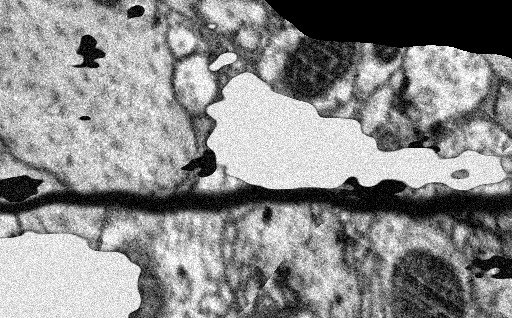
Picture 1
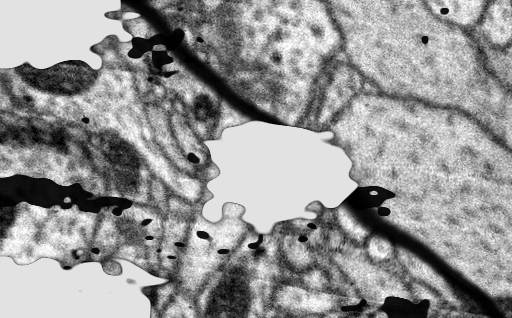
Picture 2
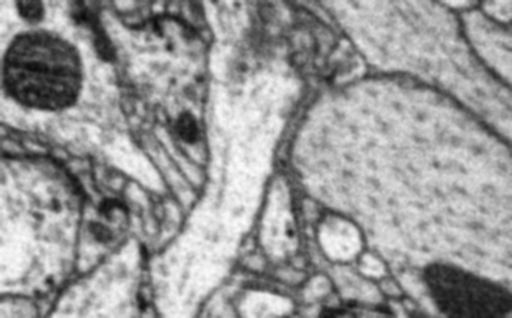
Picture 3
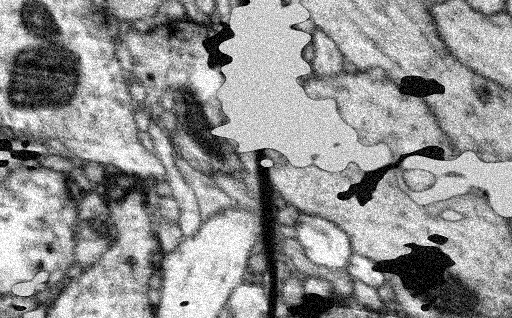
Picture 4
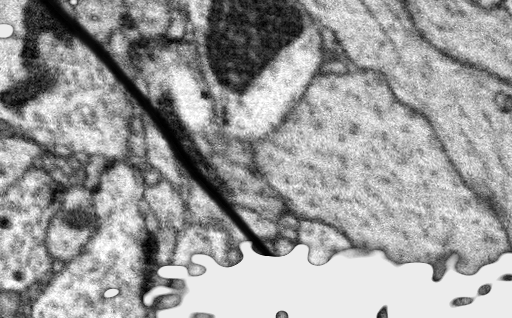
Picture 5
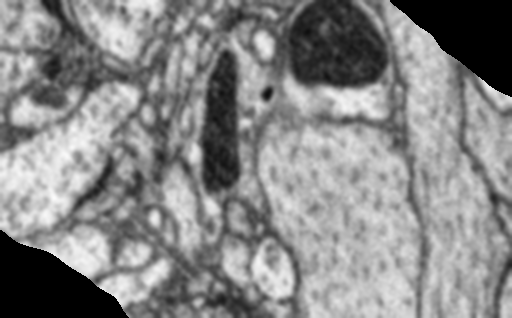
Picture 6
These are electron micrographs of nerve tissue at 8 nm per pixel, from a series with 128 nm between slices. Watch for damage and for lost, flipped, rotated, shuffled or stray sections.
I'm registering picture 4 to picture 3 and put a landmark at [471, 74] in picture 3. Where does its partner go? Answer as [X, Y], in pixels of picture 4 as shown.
[459, 74]

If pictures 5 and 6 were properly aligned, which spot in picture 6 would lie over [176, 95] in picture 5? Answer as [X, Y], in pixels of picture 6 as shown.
[241, 60]

